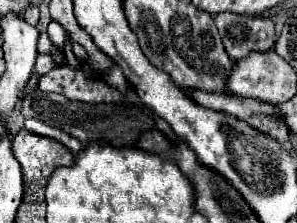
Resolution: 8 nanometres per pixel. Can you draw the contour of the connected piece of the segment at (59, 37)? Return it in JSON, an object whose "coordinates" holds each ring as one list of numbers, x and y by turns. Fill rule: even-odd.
{"coordinates":[[50,22,48,24,48,36,50,36,50,40,62,50,62,46,64,46,64,40,66,40,66,32,64,32,64,28,58,24,58,22]]}

